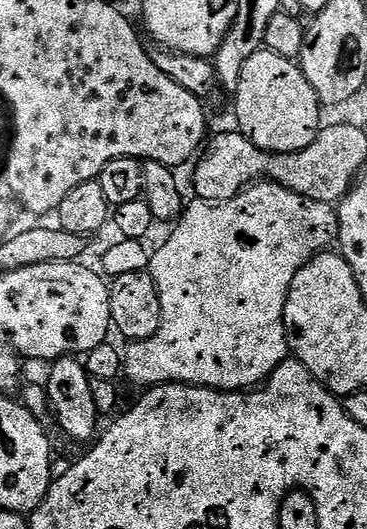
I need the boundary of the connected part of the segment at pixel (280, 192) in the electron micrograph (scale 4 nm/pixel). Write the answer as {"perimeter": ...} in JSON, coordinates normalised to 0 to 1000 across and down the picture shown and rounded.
{"perimeter":[[[711,340],[613,382],[578,382],[572,376],[526,372],[485,418],[466,429],[469,444],[411,482],[409,516],[441,567],[441,612],[420,635],[384,647],[349,647],[338,669],[335,705],[379,733],[450,730],[455,722],[504,722],[512,730],[559,730],[575,737],[684,737],[730,720],[763,690],[787,675],[785,629],[774,618],[774,584],[785,573],[785,554],[801,537],[801,522],[845,490],[886,478],[894,465],[926,448],[926,408],[918,391],[902,382],[839,376],[785,353],[733,340]]]}

